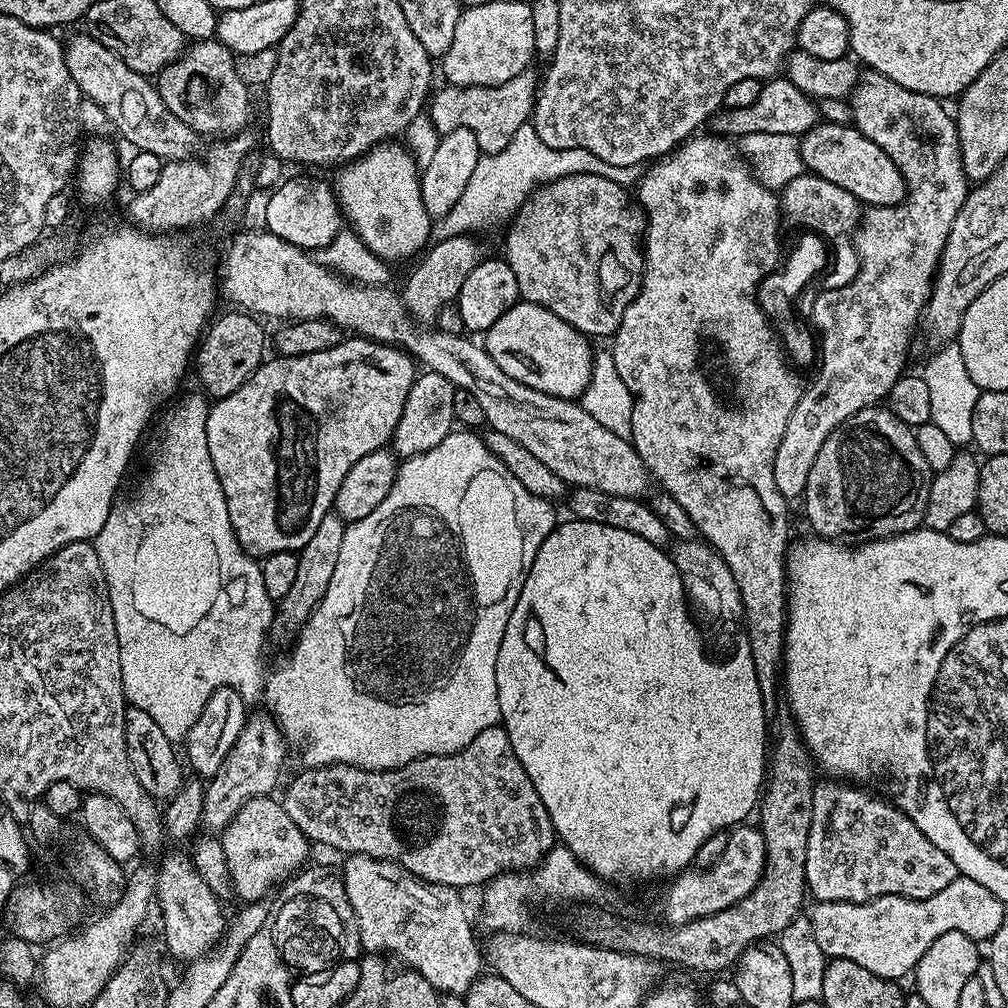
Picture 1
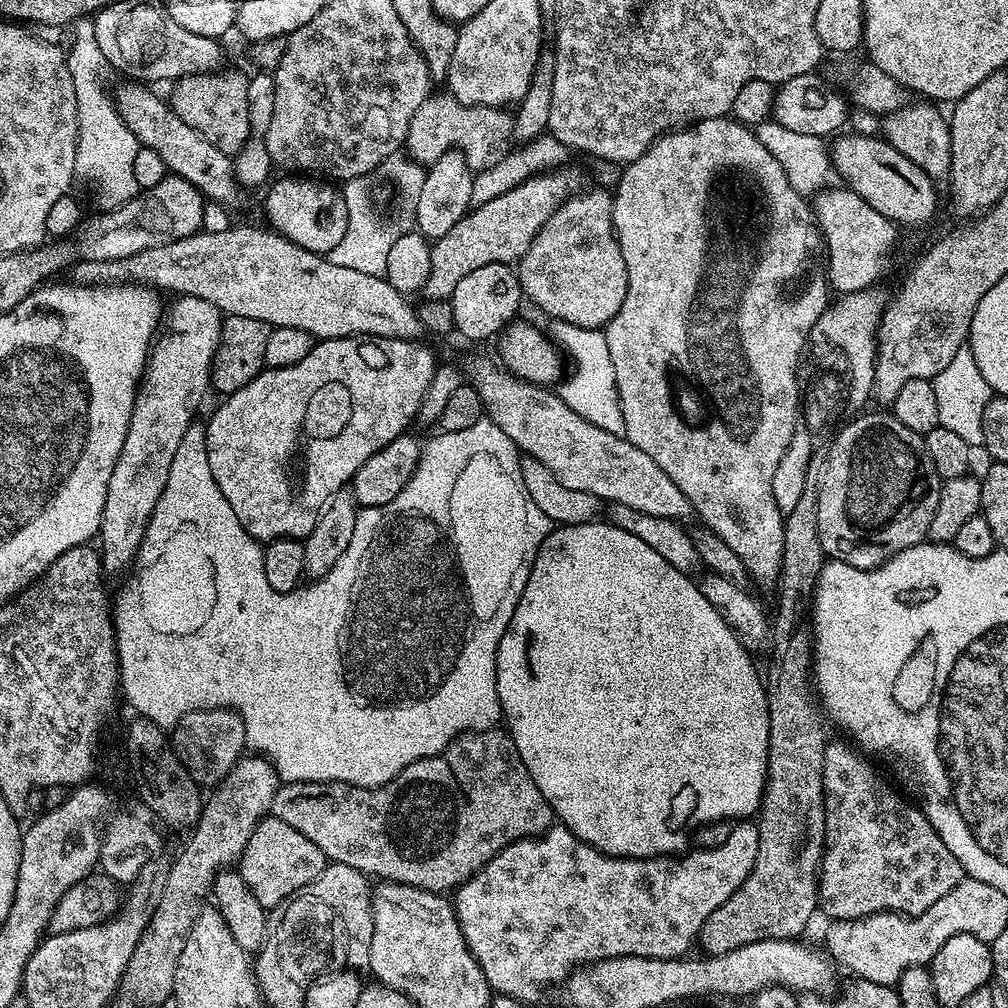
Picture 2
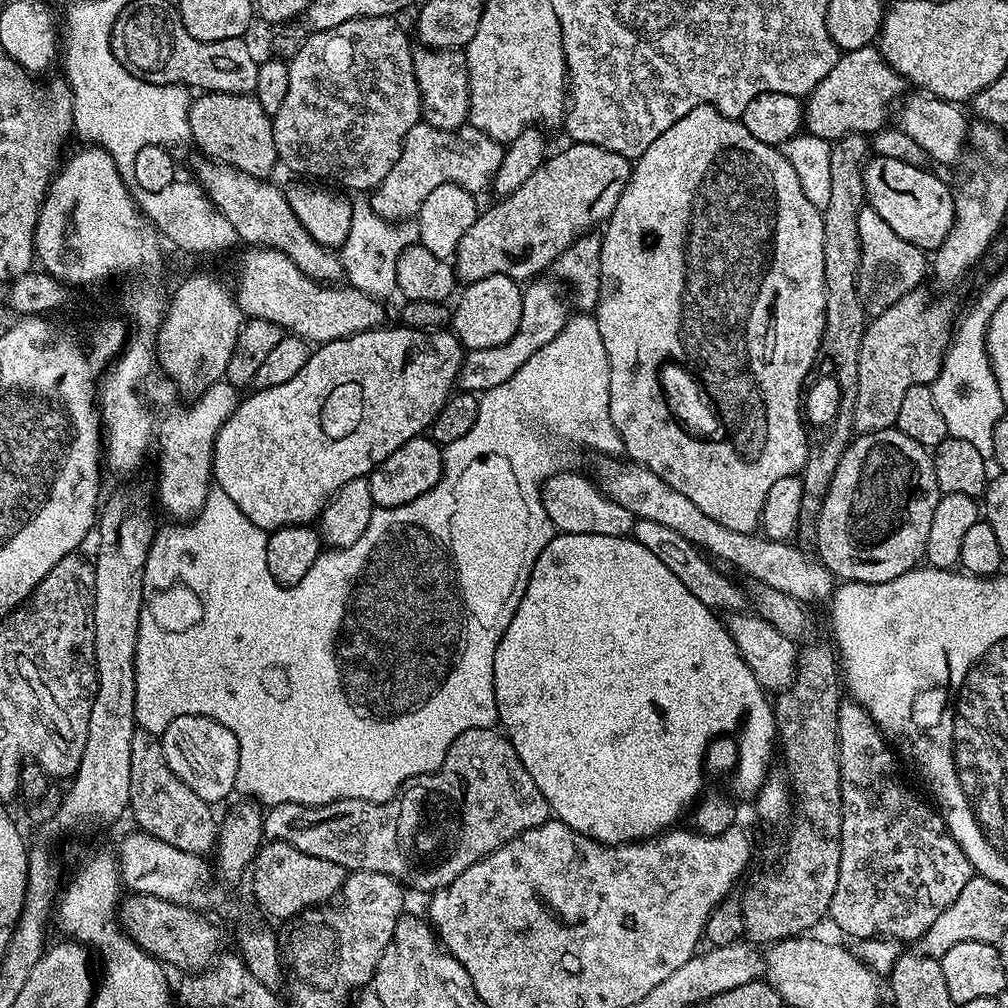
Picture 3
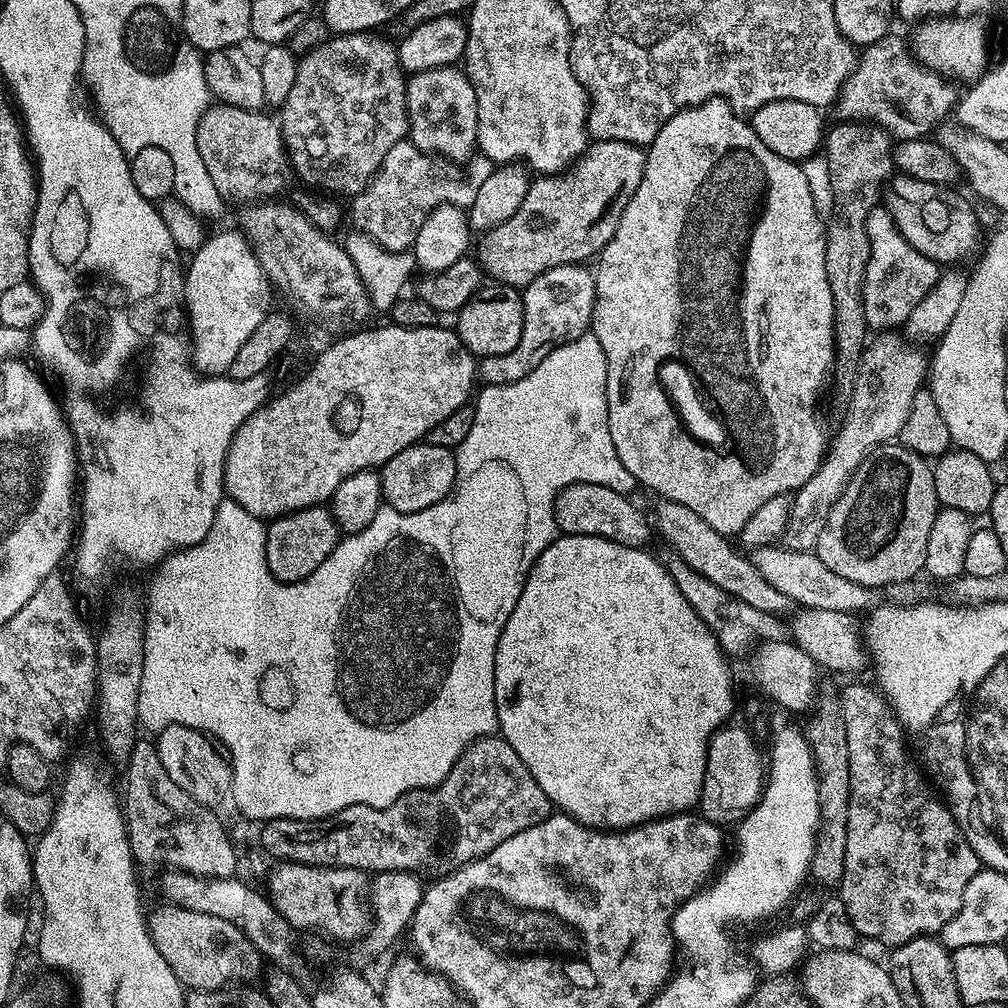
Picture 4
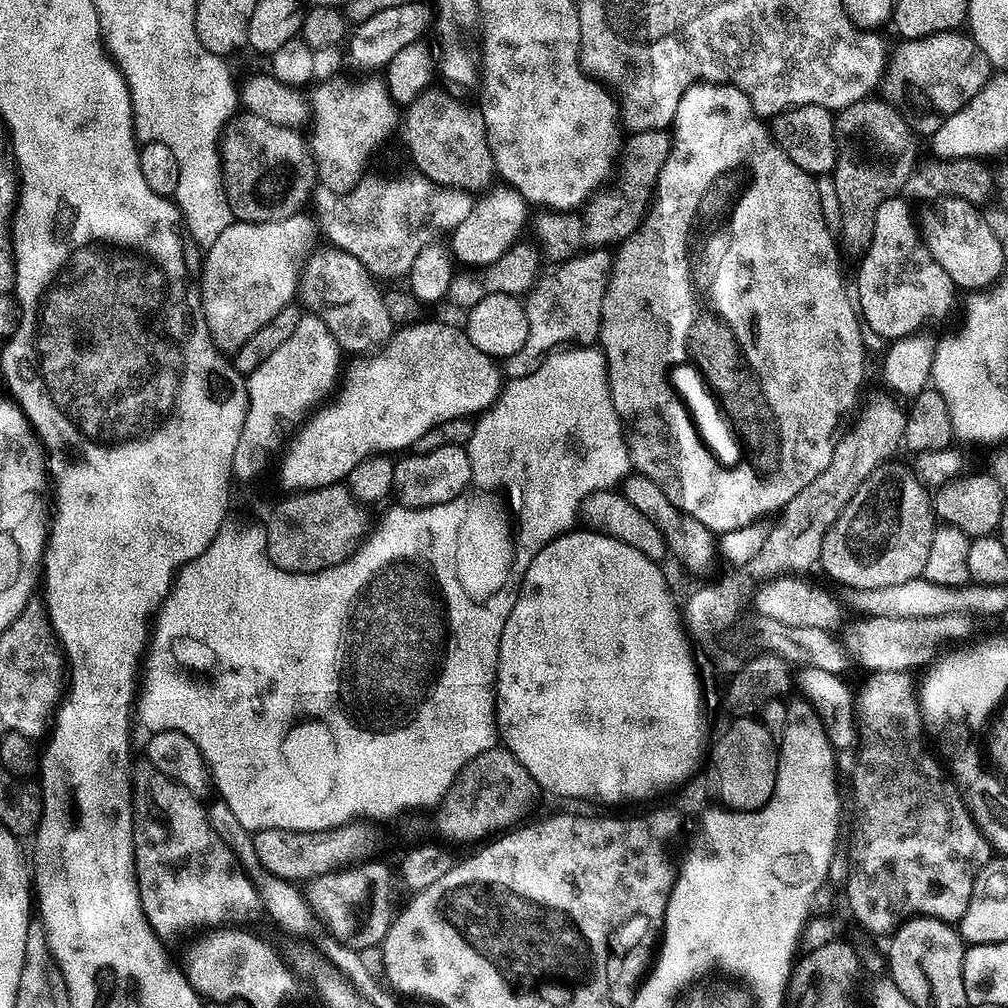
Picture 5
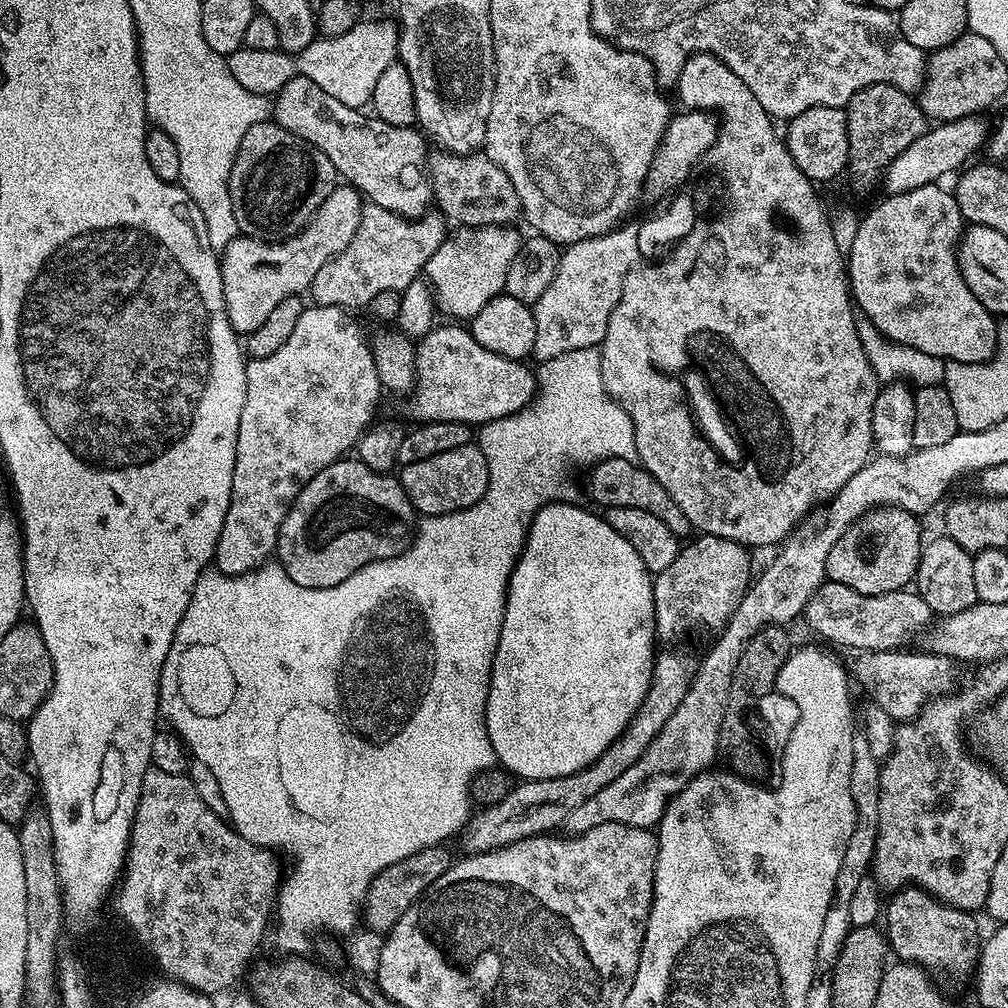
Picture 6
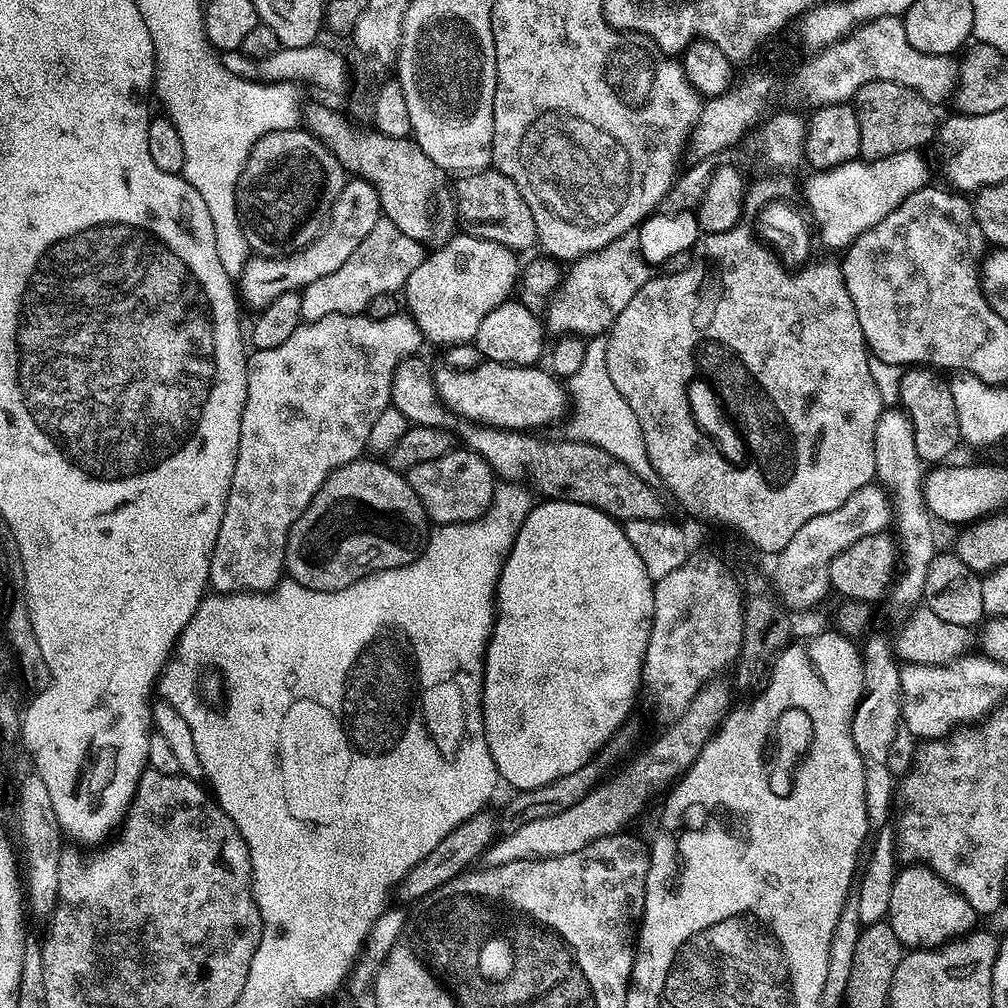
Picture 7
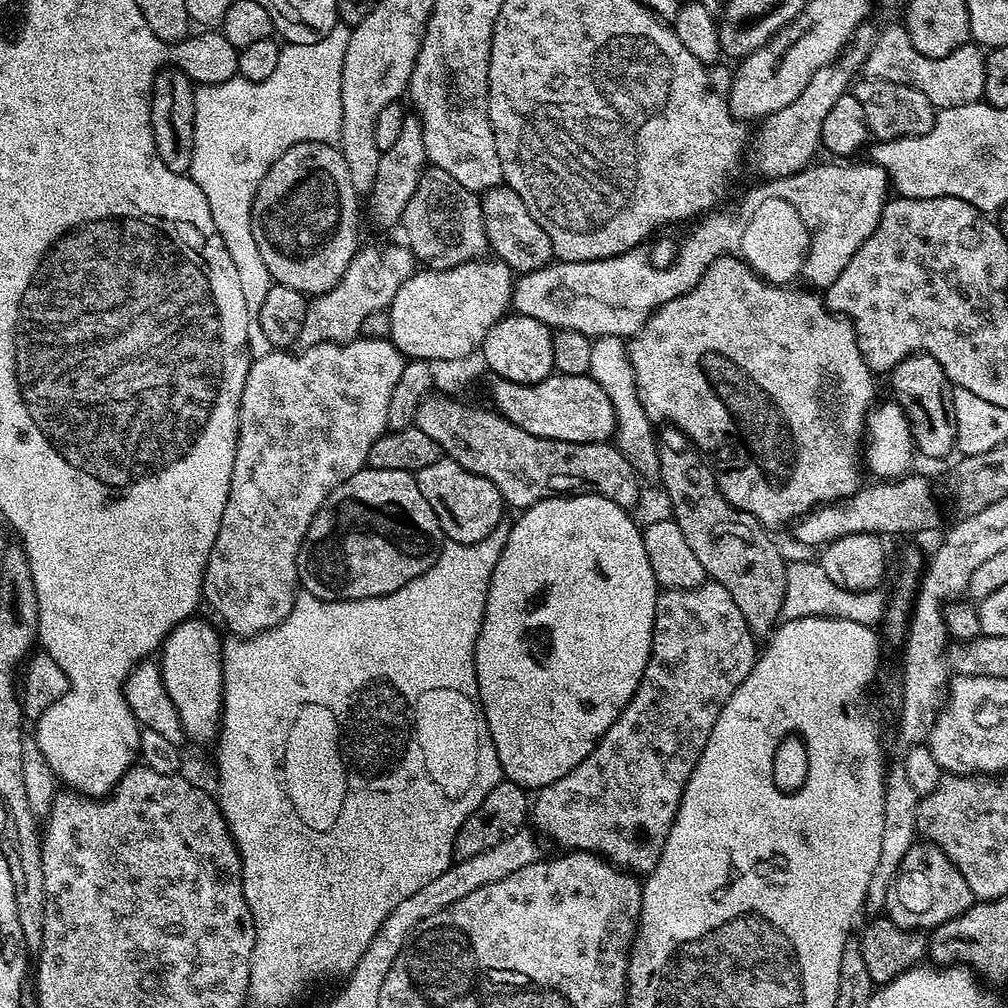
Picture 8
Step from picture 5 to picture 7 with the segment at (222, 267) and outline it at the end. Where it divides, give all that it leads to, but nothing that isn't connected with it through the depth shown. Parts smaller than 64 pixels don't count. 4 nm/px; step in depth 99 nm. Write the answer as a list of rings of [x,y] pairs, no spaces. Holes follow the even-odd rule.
[[[352,178],[347,181],[338,194],[332,207],[332,219],[328,221],[325,232],[315,240],[309,248],[297,252],[295,256],[273,258],[271,256],[253,255],[249,259],[248,267],[244,269],[242,283],[248,291],[248,296],[253,300],[255,309],[265,308],[278,294],[287,292],[300,292],[310,282],[318,282],[326,274],[334,274],[358,246],[362,246],[362,238],[374,230],[374,226],[382,218],[380,209],[380,194],[375,184],[369,180]]]

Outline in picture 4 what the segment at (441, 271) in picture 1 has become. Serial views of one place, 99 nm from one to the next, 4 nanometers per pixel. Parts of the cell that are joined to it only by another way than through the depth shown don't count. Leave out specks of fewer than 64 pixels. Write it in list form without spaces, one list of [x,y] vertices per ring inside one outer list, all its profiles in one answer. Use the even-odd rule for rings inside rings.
[[[598,140],[576,161],[567,175],[533,179],[518,210],[508,221],[483,237],[483,269],[490,274],[492,272],[491,277],[495,281],[523,289],[552,267],[583,265],[599,257],[606,242],[614,238],[622,210],[626,210],[630,198],[634,198],[634,190],[638,190],[638,182],[642,182],[645,166],[646,152],[641,145]]]

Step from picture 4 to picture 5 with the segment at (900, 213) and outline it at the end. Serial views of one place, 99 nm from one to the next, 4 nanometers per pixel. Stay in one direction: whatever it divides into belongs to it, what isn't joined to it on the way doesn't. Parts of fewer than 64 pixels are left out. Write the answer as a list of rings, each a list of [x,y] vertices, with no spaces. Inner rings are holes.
[[[943,197],[925,225],[923,238],[928,243],[932,257],[950,274],[957,289],[988,290],[1005,275],[1004,248],[996,237],[994,229],[988,225],[977,205],[960,198]]]

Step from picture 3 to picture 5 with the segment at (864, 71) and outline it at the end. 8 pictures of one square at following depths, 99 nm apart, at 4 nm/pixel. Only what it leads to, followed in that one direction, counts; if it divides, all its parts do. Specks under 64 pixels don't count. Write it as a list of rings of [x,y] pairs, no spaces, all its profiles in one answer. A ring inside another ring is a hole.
[[[960,30],[934,34],[917,40],[905,40],[899,46],[901,48],[897,52],[895,49],[891,55],[882,81],[882,92],[891,103],[902,109],[913,129],[920,134],[936,132],[944,117],[962,110],[962,106],[966,106],[966,102],[970,102],[970,98],[974,98],[974,94],[978,94],[978,90],[982,90],[994,75],[992,63],[988,61],[983,50],[975,44],[971,35]]]

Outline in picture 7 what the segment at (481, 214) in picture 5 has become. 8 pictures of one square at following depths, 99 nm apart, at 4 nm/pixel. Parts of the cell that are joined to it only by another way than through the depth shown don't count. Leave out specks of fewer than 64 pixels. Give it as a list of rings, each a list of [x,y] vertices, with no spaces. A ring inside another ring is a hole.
[[[465,232],[433,249],[410,274],[402,289],[405,307],[423,339],[442,346],[471,343],[483,318],[504,304],[511,290],[513,293],[517,287],[518,260],[517,253],[508,247]]]

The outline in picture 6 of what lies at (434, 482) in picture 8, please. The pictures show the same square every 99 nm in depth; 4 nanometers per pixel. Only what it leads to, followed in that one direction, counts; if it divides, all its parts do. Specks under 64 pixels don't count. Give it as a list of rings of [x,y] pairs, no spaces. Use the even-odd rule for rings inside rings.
[[[473,442],[458,446],[458,450],[446,450],[446,454],[434,454],[434,458],[422,458],[422,462],[405,464],[398,479],[421,517],[441,516],[466,510],[486,494],[488,463],[479,443]]]

